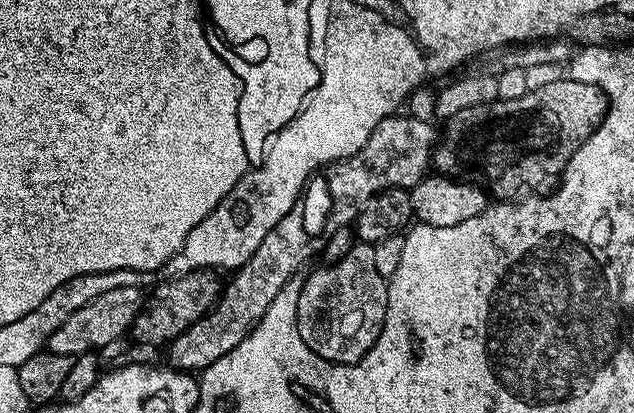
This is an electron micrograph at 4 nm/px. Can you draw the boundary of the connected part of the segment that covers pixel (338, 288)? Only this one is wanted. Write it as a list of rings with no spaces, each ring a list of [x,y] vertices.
[[[356,242],[345,257],[328,262],[328,267],[303,279],[299,300],[295,303],[299,339],[326,362],[359,362],[381,333],[387,312],[389,283],[377,273],[374,252],[372,244]]]

